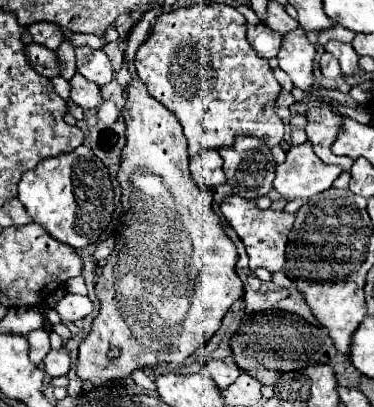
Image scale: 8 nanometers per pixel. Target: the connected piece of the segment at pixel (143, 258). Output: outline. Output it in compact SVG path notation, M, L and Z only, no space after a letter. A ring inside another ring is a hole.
M135 26L127 38L125 48L125 62L133 80L127 86L127 102L123 108L123 118L127 124L127 144L121 150L121 164L117 172L123 214L115 232L115 248L95 282L95 292L101 308L97 318L93 320L91 332L87 334L87 338L83 338L79 346L77 362L77 376L83 382L91 382L93 386L101 386L107 380L125 380L131 376L133 370L151 364L181 364L189 354L199 350L199 346L217 332L231 304L243 296L243 282L235 272L235 244L229 240L219 216L211 208L211 192L199 188L189 172L189 154L181 124L169 108L165 108L147 92L145 84L139 80L133 68L135 52L145 42L149 30L151 28ZM109 348L119 348L121 356L117 360L109 360Z

